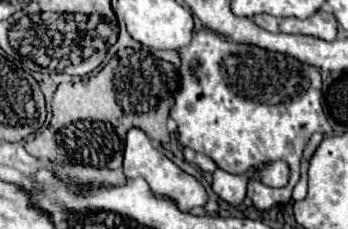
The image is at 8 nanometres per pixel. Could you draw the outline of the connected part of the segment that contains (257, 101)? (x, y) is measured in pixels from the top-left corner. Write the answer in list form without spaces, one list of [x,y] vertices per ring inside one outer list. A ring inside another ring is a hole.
[[[196,31],[192,43],[182,47],[178,53],[182,57],[182,65],[178,69],[182,81],[170,117],[178,123],[180,143],[210,157],[220,169],[238,175],[272,161],[286,161],[290,167],[290,181],[286,187],[266,187],[258,177],[252,177],[248,179],[248,197],[252,199],[256,209],[270,209],[278,203],[290,201],[292,189],[300,177],[300,159],[308,139],[316,131],[324,135],[332,133],[322,107],[320,71],[282,53],[266,51],[256,45],[226,41],[226,37],[214,31]]]

